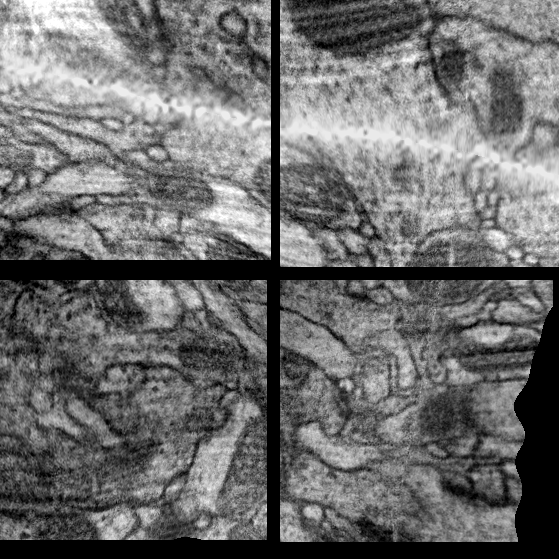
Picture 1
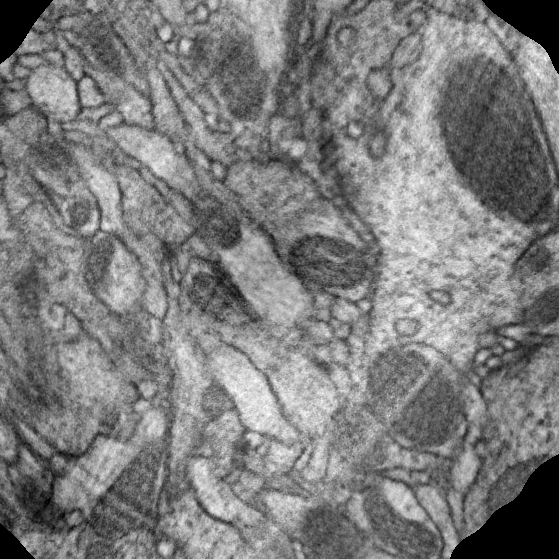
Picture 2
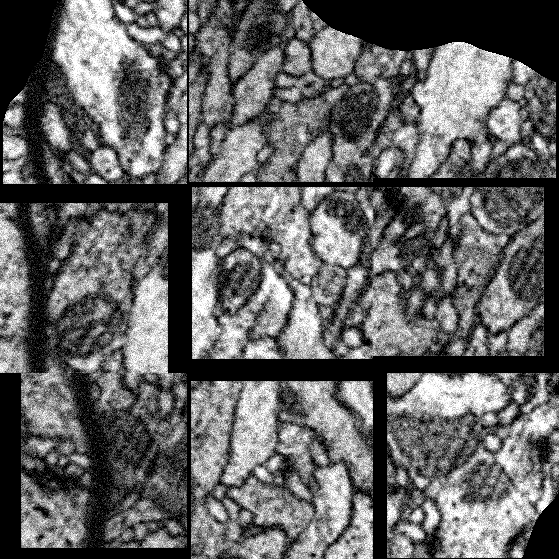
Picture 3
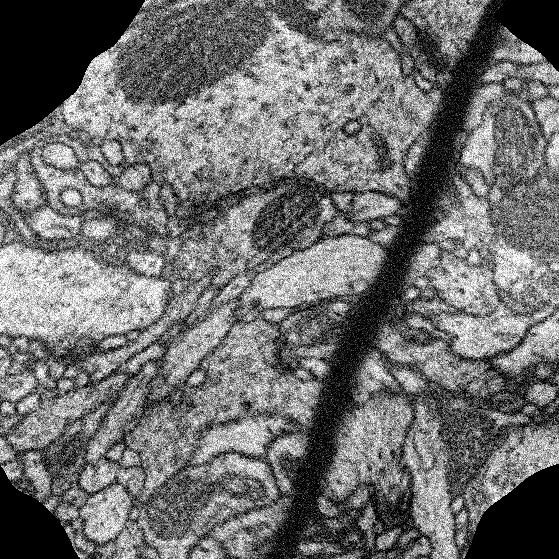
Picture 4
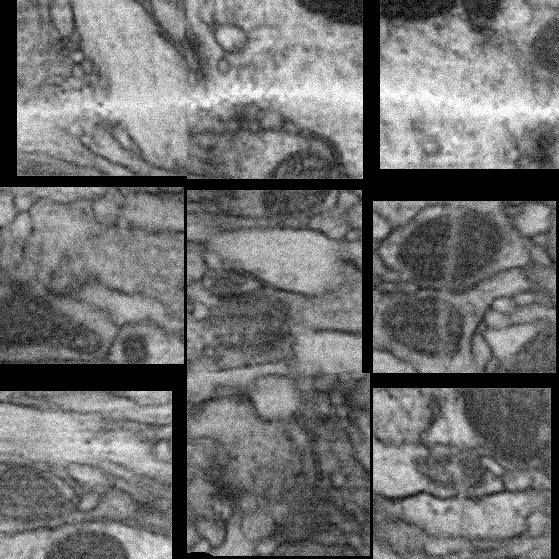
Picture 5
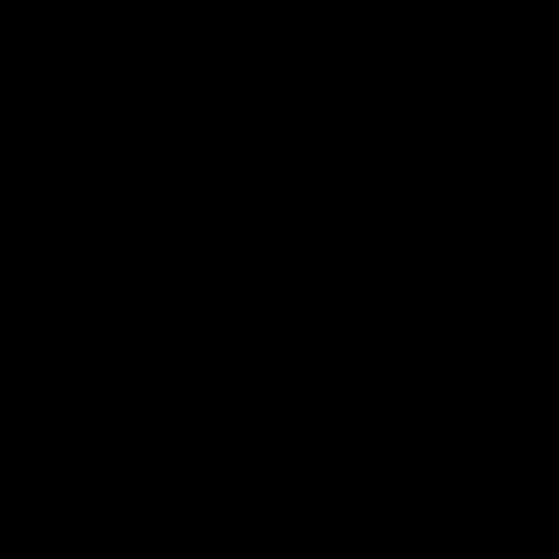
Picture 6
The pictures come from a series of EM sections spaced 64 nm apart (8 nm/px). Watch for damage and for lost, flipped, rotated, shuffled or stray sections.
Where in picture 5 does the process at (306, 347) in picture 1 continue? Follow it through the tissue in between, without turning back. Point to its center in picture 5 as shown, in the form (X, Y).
(316, 354)

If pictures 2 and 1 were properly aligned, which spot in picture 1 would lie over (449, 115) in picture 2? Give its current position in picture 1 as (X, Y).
(308, 22)

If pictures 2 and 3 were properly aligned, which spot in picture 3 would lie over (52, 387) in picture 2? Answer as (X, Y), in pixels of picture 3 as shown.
(421, 297)

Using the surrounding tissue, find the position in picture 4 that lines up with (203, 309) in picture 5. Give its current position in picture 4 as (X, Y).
(319, 365)

